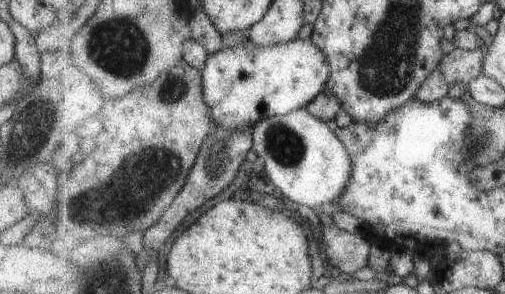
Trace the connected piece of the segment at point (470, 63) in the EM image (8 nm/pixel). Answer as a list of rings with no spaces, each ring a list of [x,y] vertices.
[[[456,48],[443,58],[439,68],[451,85],[461,82],[468,88],[474,79],[484,73],[486,54],[485,48],[474,50]]]

